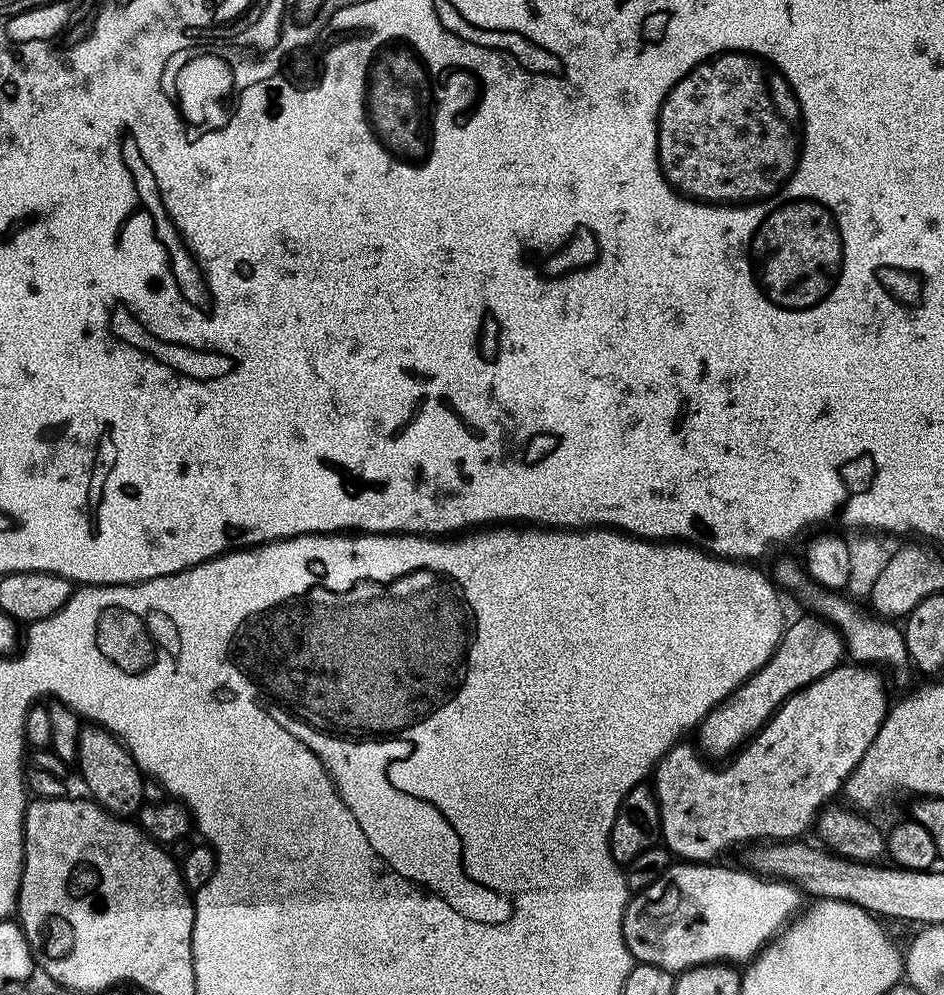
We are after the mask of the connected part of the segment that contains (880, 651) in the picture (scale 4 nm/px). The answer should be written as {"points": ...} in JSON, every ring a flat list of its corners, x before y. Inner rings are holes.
{"points":[[839,591,817,592,817,596,812,600,813,606,816,607,815,615,827,621,840,633,847,655,861,666,879,666,890,680,892,675,892,680,898,687,907,689,908,679,914,676,914,669,908,659,903,631,891,619,881,618,876,614,867,616,858,605,851,604]]}

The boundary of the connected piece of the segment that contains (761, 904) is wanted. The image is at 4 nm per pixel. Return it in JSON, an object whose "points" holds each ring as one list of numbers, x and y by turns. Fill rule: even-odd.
{"points":[[716,862,673,863,654,886,646,886,646,890,629,899,624,911,624,941,633,961,653,964,673,974,700,964,731,962,740,966,755,960,801,911,802,893,795,884,758,876,743,867,719,868,718,865]]}

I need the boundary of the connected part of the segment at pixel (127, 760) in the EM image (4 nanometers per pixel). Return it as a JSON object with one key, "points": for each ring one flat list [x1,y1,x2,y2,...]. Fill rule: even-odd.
{"points":[[99,726,81,727,78,738,78,758,76,759,80,776,88,787,87,795,99,808,121,818,132,818,139,813,143,800,145,775,128,753,128,747,112,732]]}

